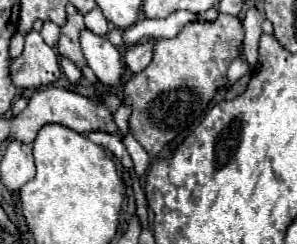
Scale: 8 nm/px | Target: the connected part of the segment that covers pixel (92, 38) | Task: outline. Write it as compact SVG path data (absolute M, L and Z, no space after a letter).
M82 30L80 44L86 62L96 74L96 78L108 88L118 88L126 74L126 66L122 62L118 48L108 38L96 36L90 30Z

